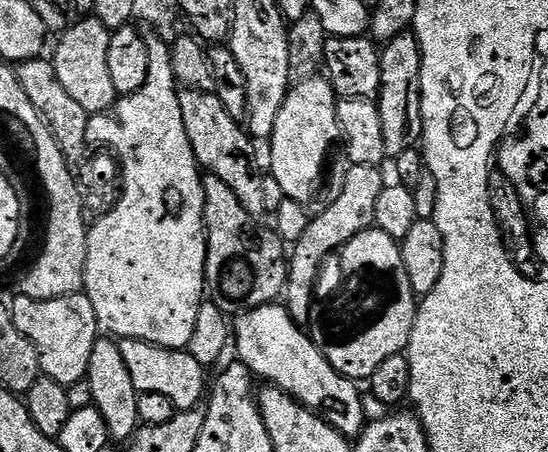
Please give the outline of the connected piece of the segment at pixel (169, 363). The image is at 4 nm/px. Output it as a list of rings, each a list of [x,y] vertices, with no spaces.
[[[120,339],[119,344],[137,392],[162,393],[162,397],[170,397],[177,411],[195,411],[201,406],[206,395],[206,368],[194,361],[187,349],[156,347],[153,343],[137,339]]]

